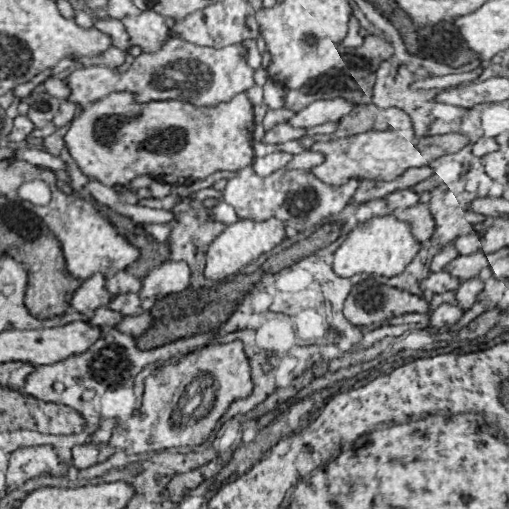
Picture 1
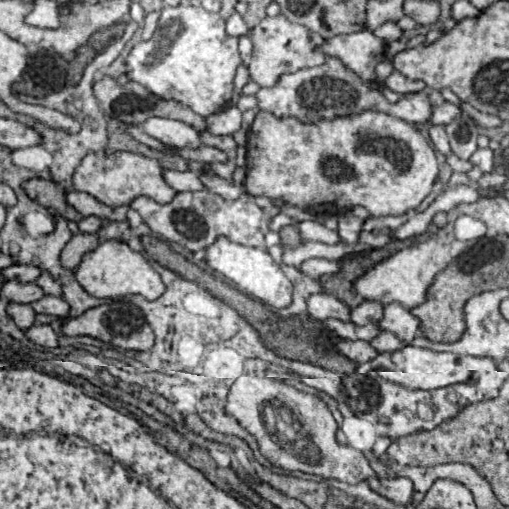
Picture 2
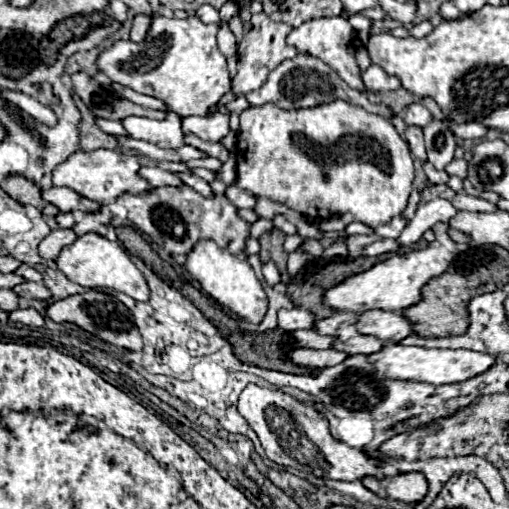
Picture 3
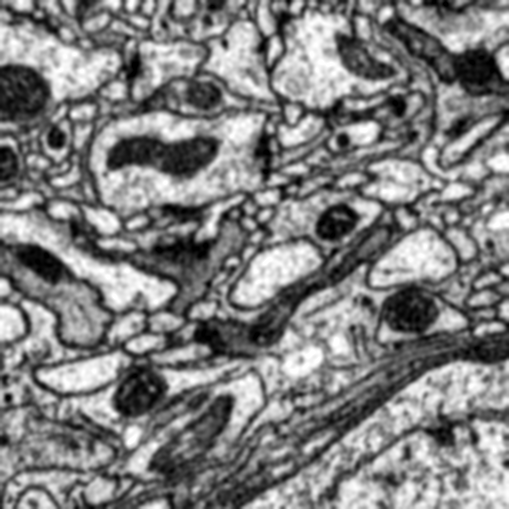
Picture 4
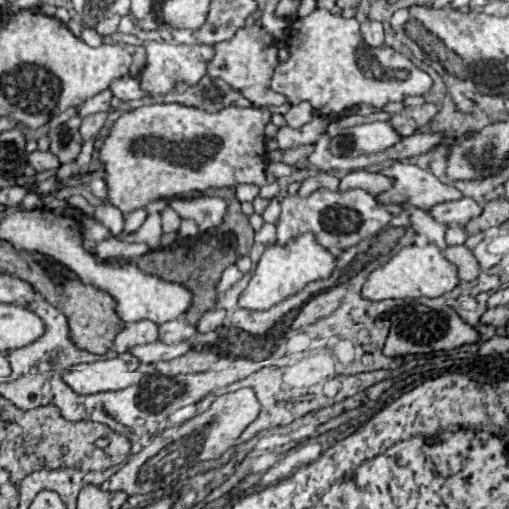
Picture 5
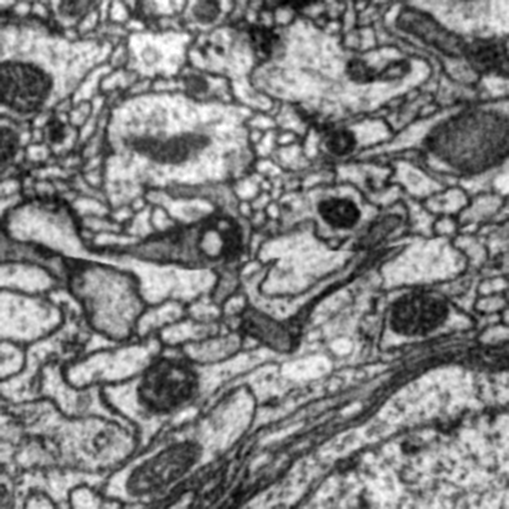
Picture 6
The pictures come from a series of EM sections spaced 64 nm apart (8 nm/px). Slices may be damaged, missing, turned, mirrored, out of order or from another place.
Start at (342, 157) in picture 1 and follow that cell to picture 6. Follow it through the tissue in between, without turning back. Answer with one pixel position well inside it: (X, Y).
(414, 180)

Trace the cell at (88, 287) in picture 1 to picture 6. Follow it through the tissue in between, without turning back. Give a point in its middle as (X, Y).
(169, 313)

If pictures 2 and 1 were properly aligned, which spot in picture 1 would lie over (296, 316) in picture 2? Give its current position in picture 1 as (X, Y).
(203, 286)

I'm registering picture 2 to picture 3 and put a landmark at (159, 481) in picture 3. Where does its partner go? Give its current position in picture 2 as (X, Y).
(138, 490)

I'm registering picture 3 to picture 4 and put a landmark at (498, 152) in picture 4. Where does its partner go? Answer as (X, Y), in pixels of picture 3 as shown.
(10, 154)

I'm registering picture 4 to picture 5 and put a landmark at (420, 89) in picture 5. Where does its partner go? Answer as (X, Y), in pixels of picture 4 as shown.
(410, 82)

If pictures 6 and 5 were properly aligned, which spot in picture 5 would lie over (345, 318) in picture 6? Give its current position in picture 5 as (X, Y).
(332, 323)

